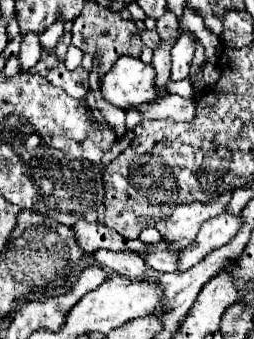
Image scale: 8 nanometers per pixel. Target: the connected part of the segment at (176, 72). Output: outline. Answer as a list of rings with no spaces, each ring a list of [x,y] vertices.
[[[184,33],[172,47],[172,77],[170,79],[186,79],[188,69],[192,65],[192,57],[198,45],[198,37],[194,33]]]

